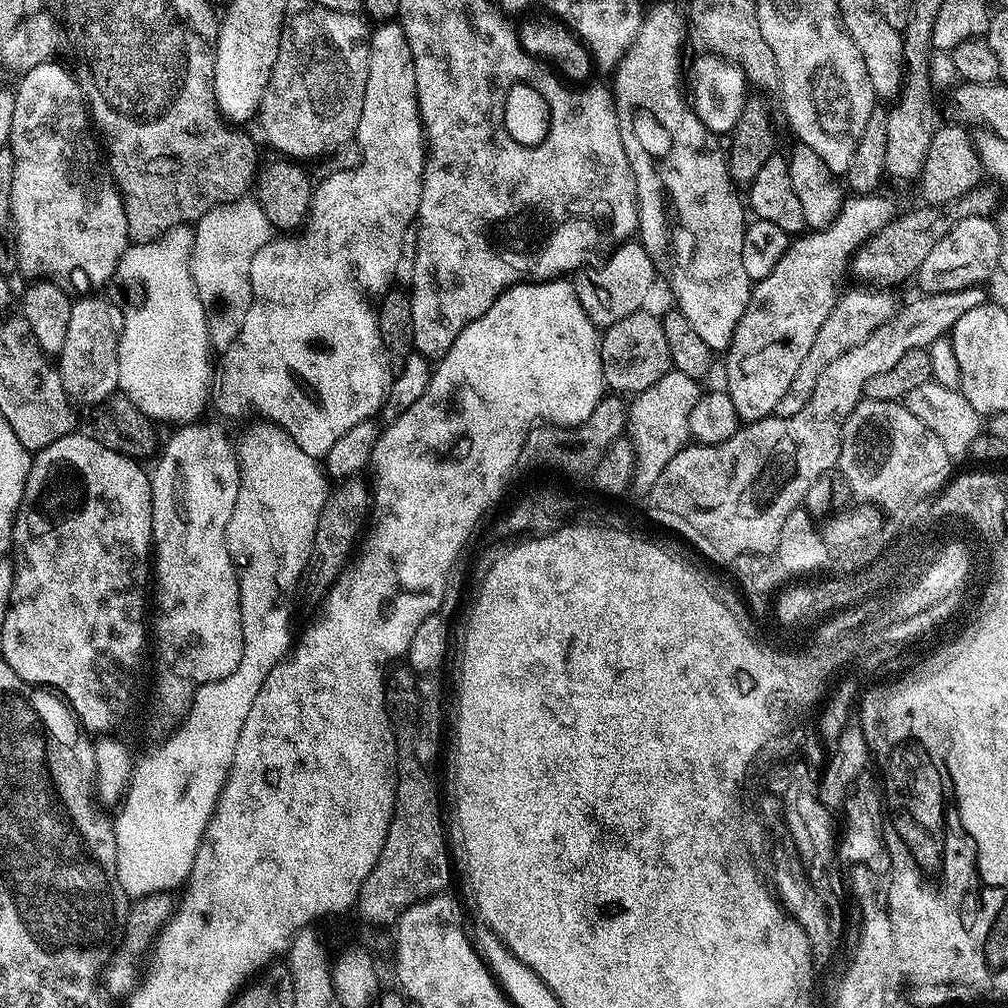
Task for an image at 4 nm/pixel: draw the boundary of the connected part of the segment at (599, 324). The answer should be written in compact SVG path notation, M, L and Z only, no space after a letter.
M625 242L603 262L581 268L571 277L570 283L582 310L586 310L586 318L590 318L597 329L603 330L641 311L646 305L646 294L657 279L656 267L652 264L650 254L646 254L643 244Z

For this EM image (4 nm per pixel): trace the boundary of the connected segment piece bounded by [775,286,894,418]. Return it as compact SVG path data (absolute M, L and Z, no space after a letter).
M856 286L853 292L848 292L845 296L843 293L837 299L834 310L830 310L830 318L822 322L814 343L810 345L798 374L794 374L794 382L790 382L790 390L786 390L786 394L782 394L782 399L778 401L775 415L790 418L798 414L798 410L802 410L806 402L810 402L814 394L814 386L818 386L818 374L822 374L822 370L826 370L826 366L830 366L834 358L846 354L846 350L854 350L858 342L866 342L866 338L870 338L870 334L874 334L878 326L882 326L892 317L894 303L892 304L888 296L891 295L884 290L867 290L865 287Z

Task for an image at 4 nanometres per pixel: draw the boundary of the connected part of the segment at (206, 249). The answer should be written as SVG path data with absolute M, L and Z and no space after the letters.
M238 200L234 202L226 202L222 206L214 206L210 210L206 210L206 214L202 214L202 218L195 221L194 231L192 234L192 257L188 265L192 271L192 277L196 283L196 293L200 295L200 301L203 302L205 309L210 310L208 312L208 339L213 349L220 348L220 350L226 350L232 344L235 344L238 334L242 330L242 322L246 322L246 314L250 310L252 305L252 283L248 275L250 274L250 262L254 262L254 254L258 254L258 249L252 246L252 238L248 238L248 242L244 244L244 236L240 238L236 232L232 232L232 208L238 206Z

